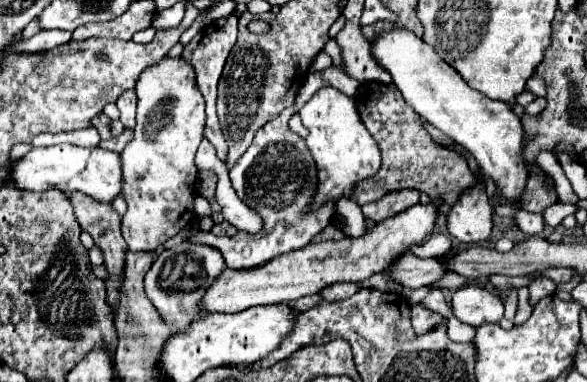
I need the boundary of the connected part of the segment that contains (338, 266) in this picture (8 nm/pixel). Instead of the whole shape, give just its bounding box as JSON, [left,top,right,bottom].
[200,201,438,313]

